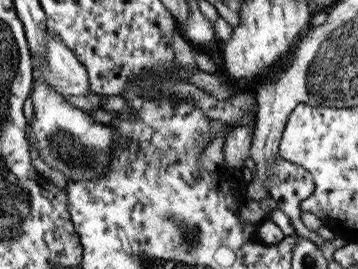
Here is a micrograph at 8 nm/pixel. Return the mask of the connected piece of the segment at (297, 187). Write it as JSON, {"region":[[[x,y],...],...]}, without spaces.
{"region":[[[277,157],[274,165],[266,167],[266,176],[269,181],[269,195],[279,202],[277,208],[282,209],[291,218],[296,235],[312,241],[318,248],[329,243],[329,240],[324,240],[309,230],[301,218],[302,211],[299,206],[314,191],[314,182],[307,169]]]}

